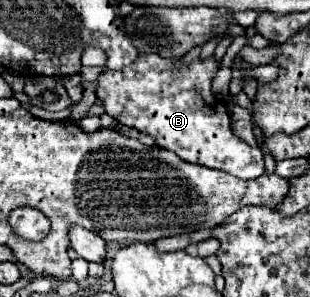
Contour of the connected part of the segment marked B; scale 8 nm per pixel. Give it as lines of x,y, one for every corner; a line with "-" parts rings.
140,54
132,64
128,64
122,70
104,70
98,76
98,86
96,86
96,96
102,100
104,110
116,118
120,124
136,128
156,140
158,148
174,152
178,158
186,162
194,162
200,166
208,168
218,168
224,172
234,174
236,178
242,180
252,180
264,174
264,158
260,148
248,146
244,140
234,136
230,128
230,116
226,104
222,104
214,92
212,92
212,80
220,68
218,60
210,56
208,60
192,60
186,66
176,66
180,58
158,58
150,60
150,54

